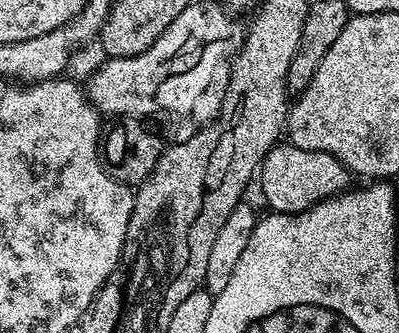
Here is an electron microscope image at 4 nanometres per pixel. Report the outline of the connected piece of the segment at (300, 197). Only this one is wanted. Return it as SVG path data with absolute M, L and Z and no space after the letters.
M276 144L263 157L257 171L257 186L267 201L267 210L276 214L299 214L327 198L342 194L352 185L351 171L329 152L313 152L290 144Z

